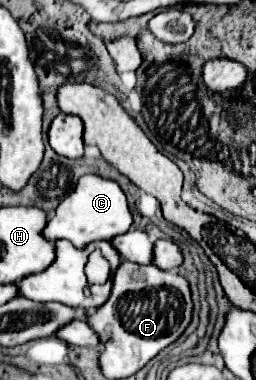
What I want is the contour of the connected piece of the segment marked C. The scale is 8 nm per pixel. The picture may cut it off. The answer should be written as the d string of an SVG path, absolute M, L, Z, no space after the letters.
M86 174L78 180L74 192L60 202L60 206L56 208L56 216L44 228L44 236L52 242L66 238L76 248L82 248L96 240L112 240L114 236L128 232L130 226L132 214L128 208L126 194L118 186L118 182Z

